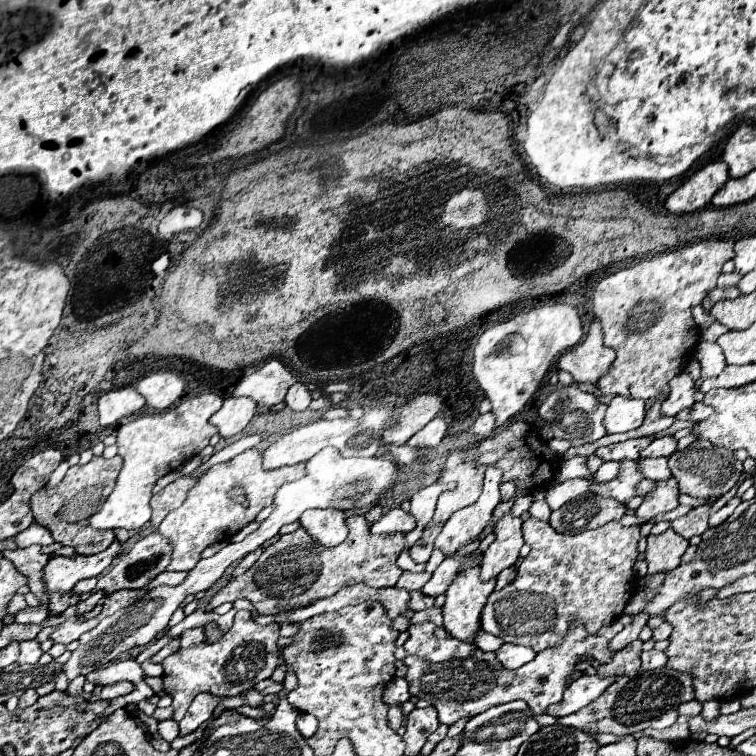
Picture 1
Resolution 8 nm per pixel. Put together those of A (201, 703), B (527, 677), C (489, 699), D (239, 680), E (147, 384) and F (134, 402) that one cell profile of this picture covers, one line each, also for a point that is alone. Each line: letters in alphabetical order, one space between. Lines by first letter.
A
B C
D
E
F

